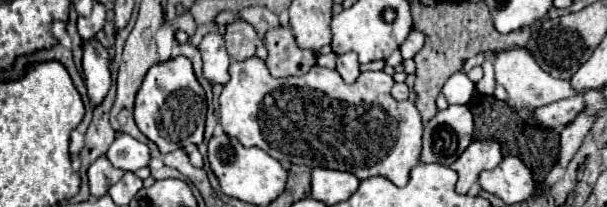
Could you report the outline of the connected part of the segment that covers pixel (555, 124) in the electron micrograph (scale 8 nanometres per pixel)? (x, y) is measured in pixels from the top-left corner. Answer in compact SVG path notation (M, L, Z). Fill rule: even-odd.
M576 94L572 98L542 106L540 110L536 110L536 120L546 128L560 130L562 126L570 124L582 110L584 110L584 94Z

